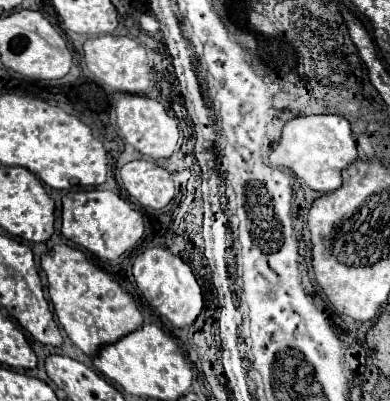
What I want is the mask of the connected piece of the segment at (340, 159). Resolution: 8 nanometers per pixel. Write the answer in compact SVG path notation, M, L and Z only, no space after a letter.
M338 114L298 116L286 122L282 138L274 148L274 152L270 154L270 162L274 166L290 168L300 182L304 182L308 188L320 194L330 194L332 190L338 190L338 186L342 186L342 176L340 176L342 170L346 166L352 166L356 160L358 152L350 124L346 118Z

